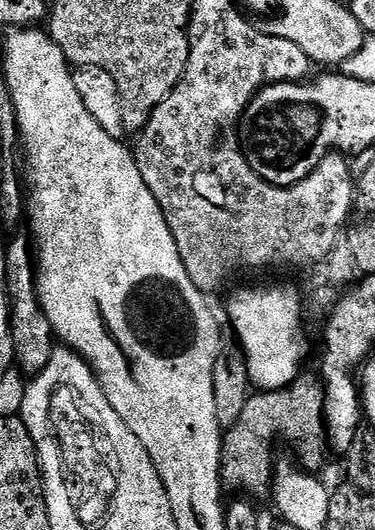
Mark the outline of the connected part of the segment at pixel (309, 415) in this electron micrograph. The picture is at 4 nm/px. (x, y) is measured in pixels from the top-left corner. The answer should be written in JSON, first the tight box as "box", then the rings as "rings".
{"box":[220,373,330,499],"rings":[[[301,373],[299,378],[280,390],[253,393],[246,400],[246,408],[242,408],[242,416],[223,431],[220,477],[229,491],[244,489],[240,491],[253,499],[271,491],[274,477],[272,438],[284,437],[288,442],[296,442],[298,462],[303,469],[320,472],[323,468],[324,457],[330,454],[328,433],[324,427],[324,383],[315,373],[312,374]]]}

